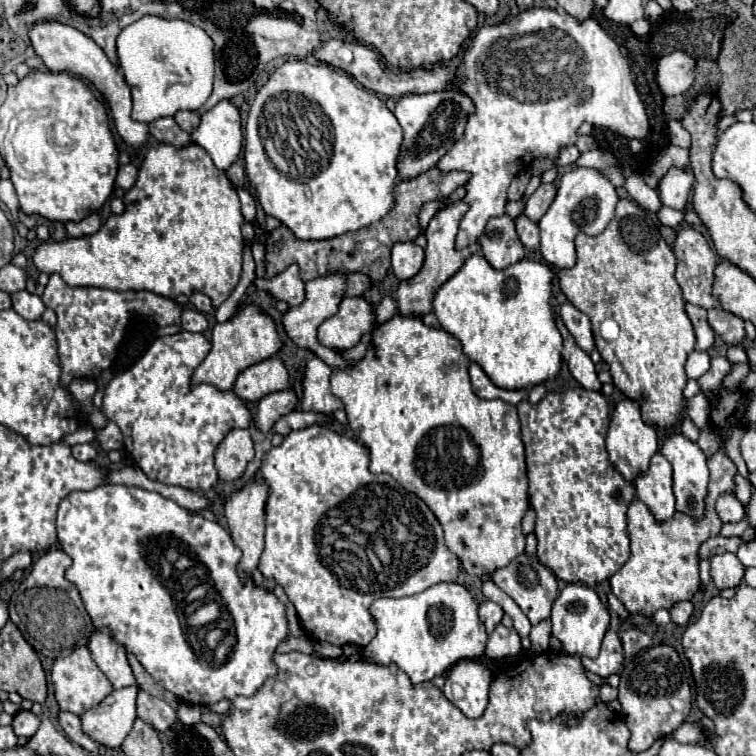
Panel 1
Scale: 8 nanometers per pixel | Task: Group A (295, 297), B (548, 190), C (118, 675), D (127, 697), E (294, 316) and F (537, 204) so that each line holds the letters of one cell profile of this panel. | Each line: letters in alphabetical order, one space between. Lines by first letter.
A
B F
C
D
E

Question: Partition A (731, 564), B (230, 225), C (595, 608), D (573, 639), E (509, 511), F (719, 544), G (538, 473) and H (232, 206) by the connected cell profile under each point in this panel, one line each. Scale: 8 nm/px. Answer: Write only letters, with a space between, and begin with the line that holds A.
A
B H
C D
E
F
G

